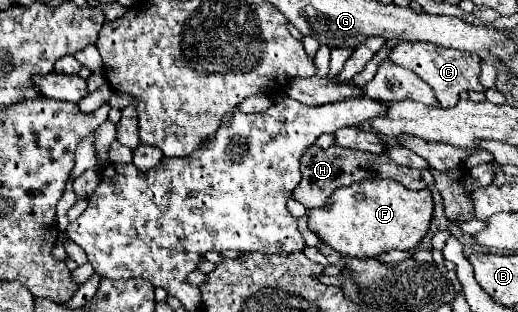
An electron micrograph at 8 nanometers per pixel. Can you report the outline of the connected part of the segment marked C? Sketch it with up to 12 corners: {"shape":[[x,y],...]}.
{"shape":[[402,42],[390,60],[432,88],[440,108],[482,92],[478,54]]}

